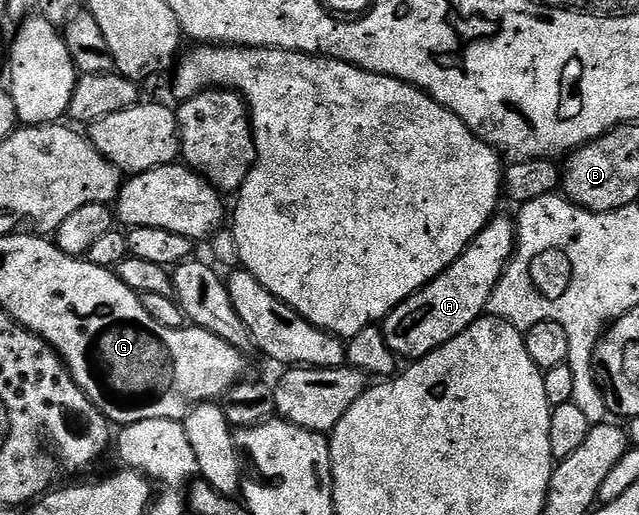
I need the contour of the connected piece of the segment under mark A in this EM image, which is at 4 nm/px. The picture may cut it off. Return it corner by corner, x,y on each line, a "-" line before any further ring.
494,215
489,220
487,227
483,227
483,231
479,231
479,235
475,235
473,242
463,251
463,255
459,255
459,259
455,259
455,263
451,263
451,267
447,267
447,271
443,271
434,281
424,285
419,292
411,295
403,303
399,303
399,307
395,307
389,312
389,316
383,322
383,328
387,347
391,347
391,351
398,358
409,357
405,359
415,362
420,357
431,355
431,351
451,343
451,339
455,339
455,335
470,329
488,310
491,295
495,291
499,279
505,274
505,269
508,267
510,259
513,258
515,248
514,222
510,218
508,221
507,218
501,216

